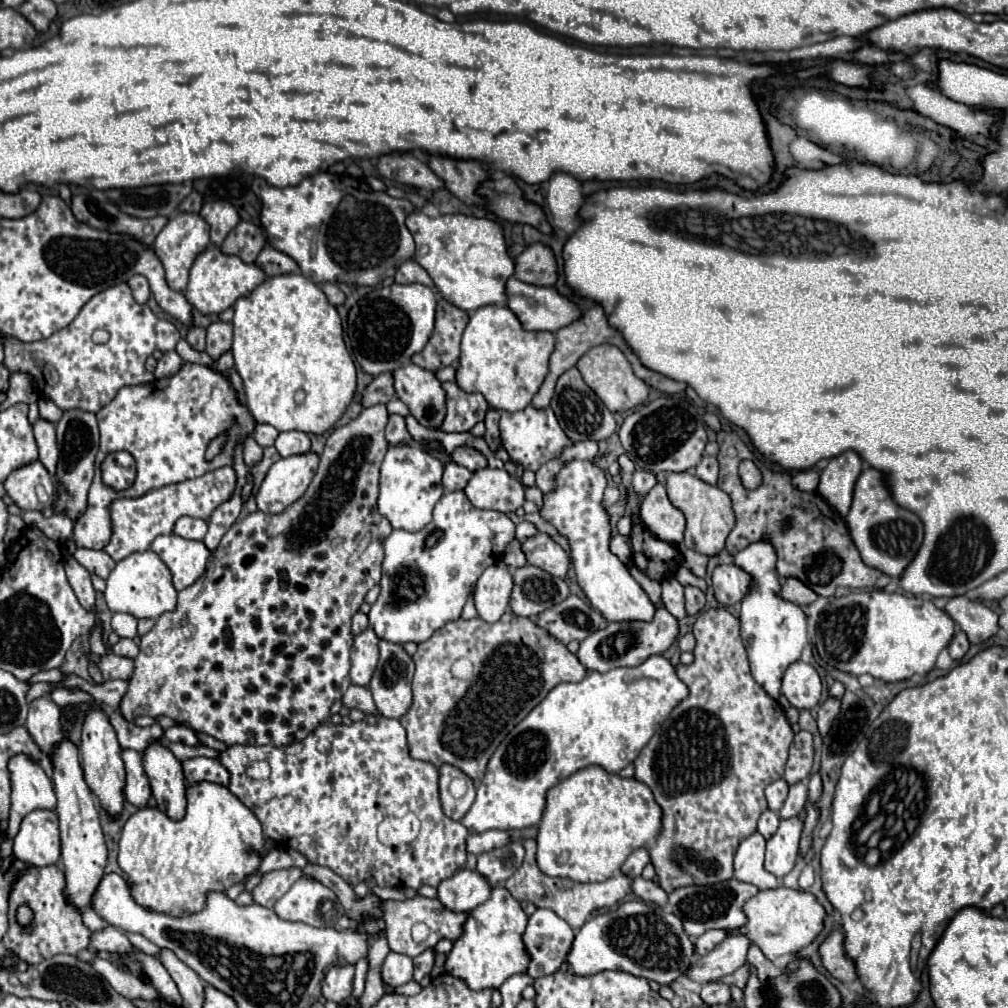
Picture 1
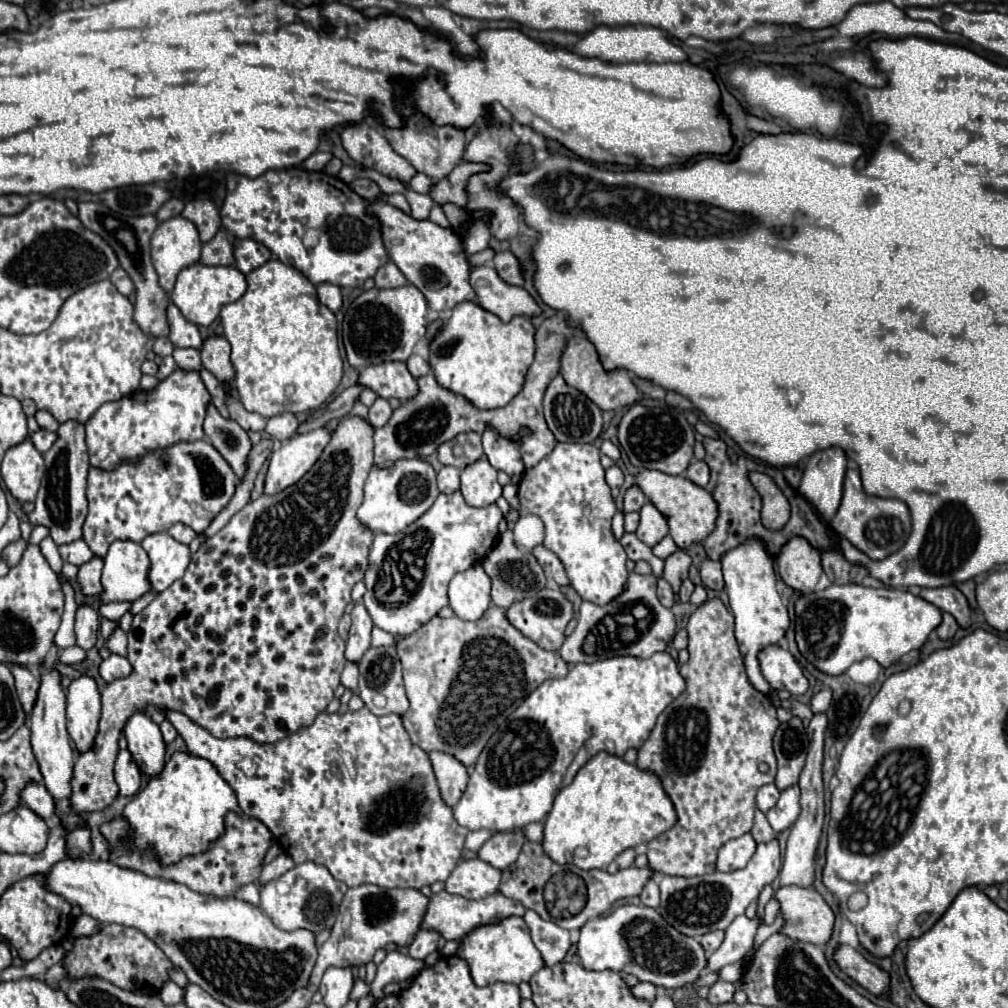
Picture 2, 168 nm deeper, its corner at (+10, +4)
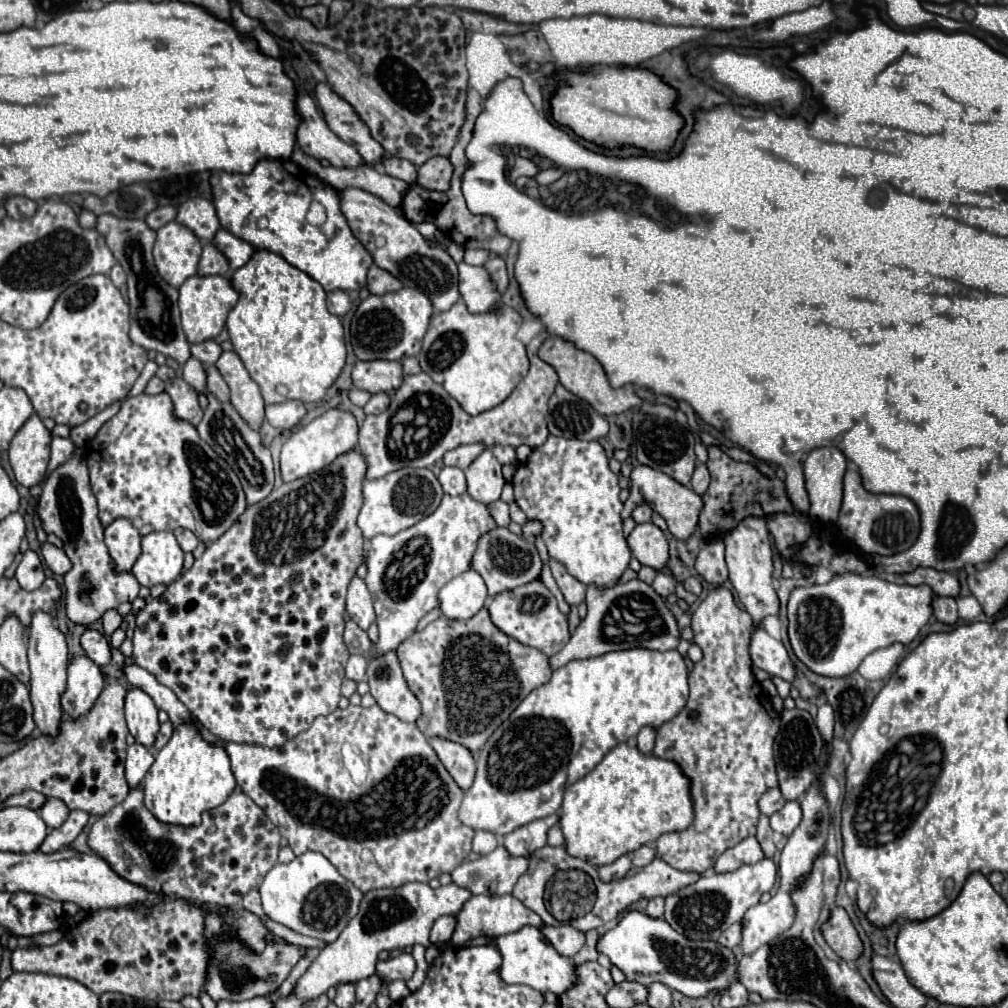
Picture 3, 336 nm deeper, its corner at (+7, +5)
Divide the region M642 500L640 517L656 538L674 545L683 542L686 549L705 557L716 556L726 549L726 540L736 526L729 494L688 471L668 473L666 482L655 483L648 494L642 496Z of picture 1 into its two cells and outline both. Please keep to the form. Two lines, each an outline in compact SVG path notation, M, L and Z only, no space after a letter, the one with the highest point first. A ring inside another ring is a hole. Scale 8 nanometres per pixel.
M688 471L668 473L665 485L669 500L682 510L687 519L683 541L686 549L704 554L705 557L716 556L726 549L726 540L736 526L736 516L729 494L716 485L703 482Z
M665 482L655 483L642 500L640 517L652 534L674 545L683 542L687 519L669 500Z

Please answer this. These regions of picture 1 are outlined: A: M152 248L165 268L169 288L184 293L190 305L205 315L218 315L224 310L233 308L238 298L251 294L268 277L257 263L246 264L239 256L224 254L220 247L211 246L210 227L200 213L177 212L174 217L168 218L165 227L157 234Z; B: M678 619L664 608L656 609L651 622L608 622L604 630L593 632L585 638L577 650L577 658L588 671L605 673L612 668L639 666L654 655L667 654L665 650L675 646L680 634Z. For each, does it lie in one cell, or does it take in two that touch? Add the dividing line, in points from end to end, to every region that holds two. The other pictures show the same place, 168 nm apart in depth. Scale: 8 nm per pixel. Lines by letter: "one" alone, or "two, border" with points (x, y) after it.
A: two, border (210, 246), (204, 249), (192, 261), (184, 292)
B: one

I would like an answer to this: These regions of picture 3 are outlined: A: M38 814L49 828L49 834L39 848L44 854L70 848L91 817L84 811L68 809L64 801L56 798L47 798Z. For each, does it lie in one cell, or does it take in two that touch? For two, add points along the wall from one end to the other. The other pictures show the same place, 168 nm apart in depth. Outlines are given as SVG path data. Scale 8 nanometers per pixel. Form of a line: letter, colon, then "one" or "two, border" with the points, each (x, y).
A: two, border (70, 810), (57, 827), (49, 830)

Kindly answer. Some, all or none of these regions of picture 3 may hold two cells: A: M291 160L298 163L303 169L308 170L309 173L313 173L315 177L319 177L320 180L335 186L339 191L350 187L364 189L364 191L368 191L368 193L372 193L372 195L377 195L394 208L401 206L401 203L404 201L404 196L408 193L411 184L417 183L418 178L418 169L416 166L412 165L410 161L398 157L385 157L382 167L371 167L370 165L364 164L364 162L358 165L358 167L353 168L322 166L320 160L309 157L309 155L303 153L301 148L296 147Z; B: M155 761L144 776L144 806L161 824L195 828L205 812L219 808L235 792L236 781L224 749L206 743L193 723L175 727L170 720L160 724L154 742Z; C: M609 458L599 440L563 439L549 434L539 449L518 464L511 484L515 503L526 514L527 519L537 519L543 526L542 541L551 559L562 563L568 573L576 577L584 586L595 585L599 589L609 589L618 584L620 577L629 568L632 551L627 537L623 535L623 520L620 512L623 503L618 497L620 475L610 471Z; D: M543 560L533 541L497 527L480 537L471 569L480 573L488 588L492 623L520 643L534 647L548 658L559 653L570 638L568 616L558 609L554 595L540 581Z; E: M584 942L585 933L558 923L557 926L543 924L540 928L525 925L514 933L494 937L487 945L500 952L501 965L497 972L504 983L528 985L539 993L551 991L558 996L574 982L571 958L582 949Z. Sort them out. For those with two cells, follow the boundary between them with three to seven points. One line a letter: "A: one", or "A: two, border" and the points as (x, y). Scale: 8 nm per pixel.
A: two, border (381, 168), (391, 176), (402, 178), (411, 183)
B: two, border (175, 727), (167, 742), (155, 753)
C: one
D: two, border (539, 578), (501, 592), (489, 599)
E: two, border (539, 928), (539, 932), (551, 946), (560, 955), (570, 959)

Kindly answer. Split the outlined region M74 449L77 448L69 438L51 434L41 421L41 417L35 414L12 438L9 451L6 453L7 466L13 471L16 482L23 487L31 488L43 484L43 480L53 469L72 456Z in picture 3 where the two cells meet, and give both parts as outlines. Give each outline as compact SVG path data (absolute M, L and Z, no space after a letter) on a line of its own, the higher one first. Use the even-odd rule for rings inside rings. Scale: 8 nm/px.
M38 414L32 415L10 442L6 453L7 466L11 468L15 481L31 488L43 484L51 457L51 432L46 429Z
M51 434L51 457L48 465L46 477L53 469L61 464L61 462L65 462L72 456L72 452L74 449L77 449L74 443L69 440L69 438L62 438L57 435Z

